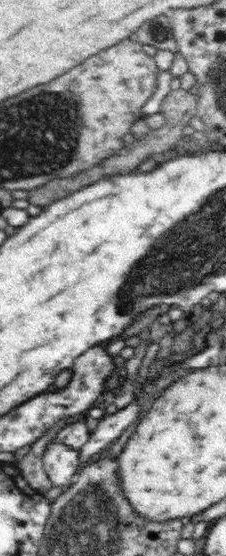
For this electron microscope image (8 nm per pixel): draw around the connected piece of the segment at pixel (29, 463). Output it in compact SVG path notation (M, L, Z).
M58 426L58 428L48 430L44 433L36 442L33 442L28 453L16 464L20 469L21 475L25 478L25 481L40 495L43 495L48 490L54 488L46 474L43 463L43 454L49 442L53 440L53 438L56 437L56 434L63 428L63 426Z

